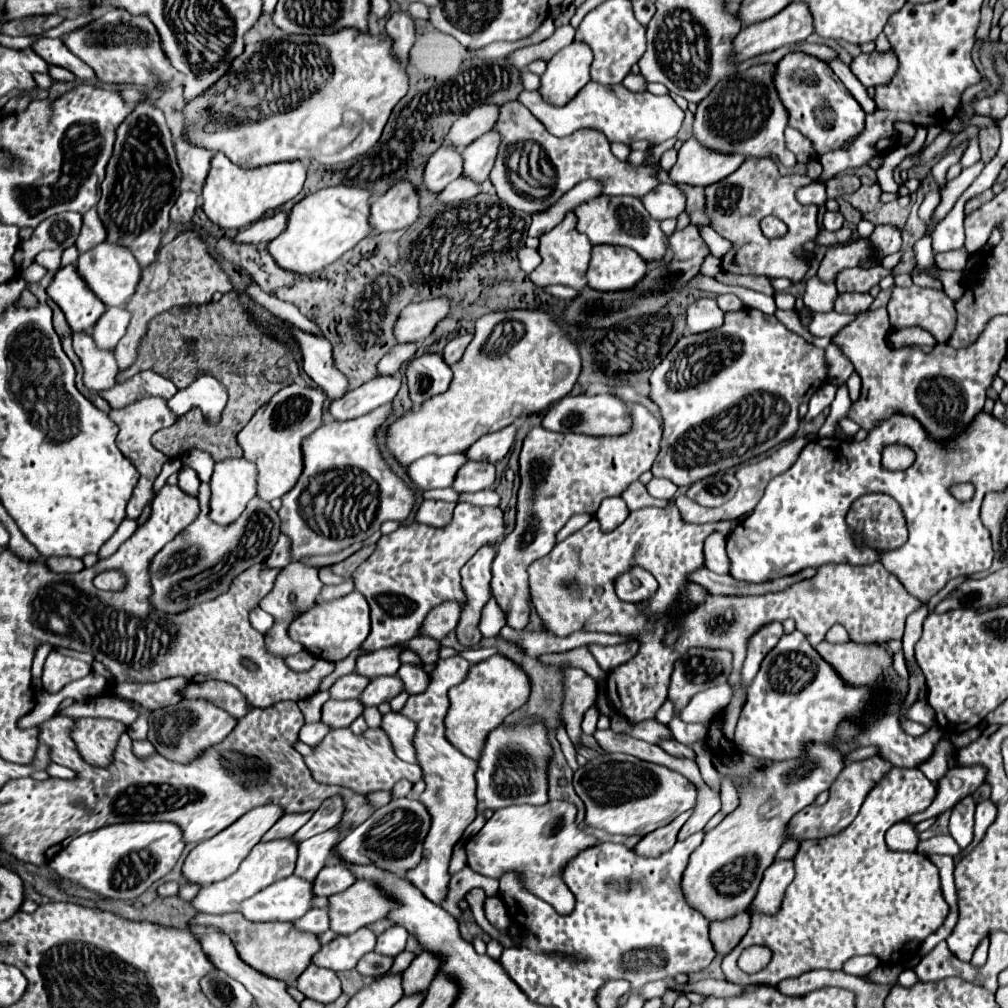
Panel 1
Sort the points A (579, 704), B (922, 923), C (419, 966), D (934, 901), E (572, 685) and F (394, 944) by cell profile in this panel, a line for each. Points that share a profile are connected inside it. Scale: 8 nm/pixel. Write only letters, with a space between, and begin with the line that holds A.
A E
B D
C
F

